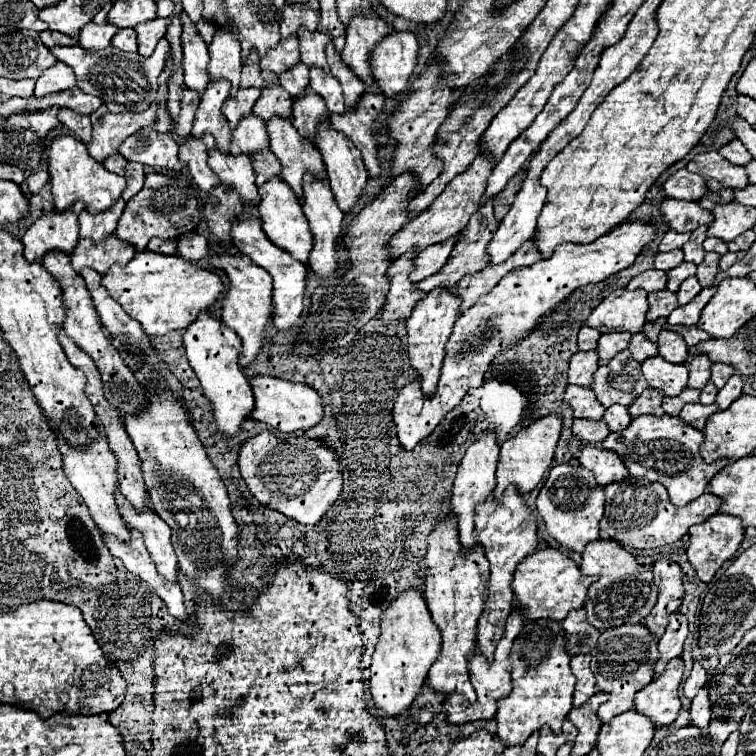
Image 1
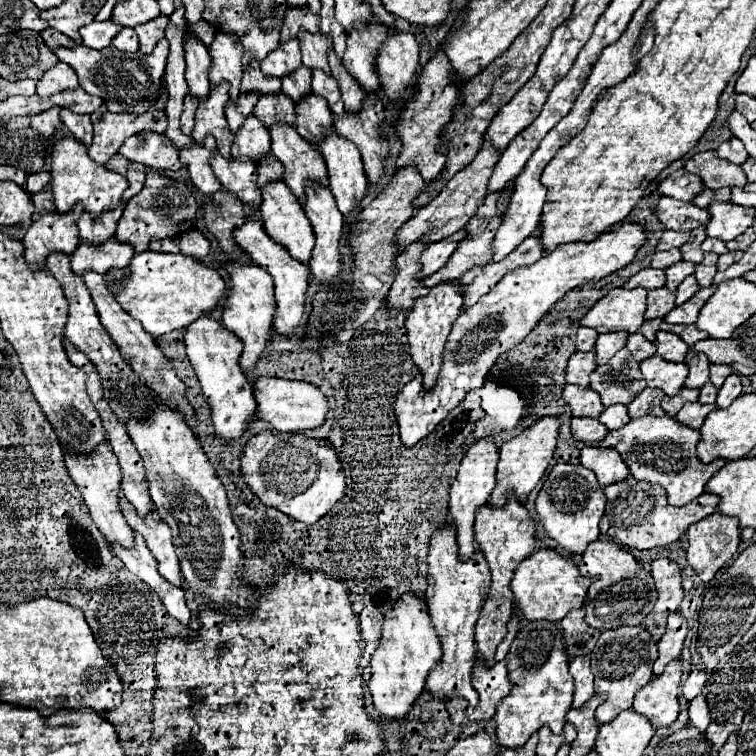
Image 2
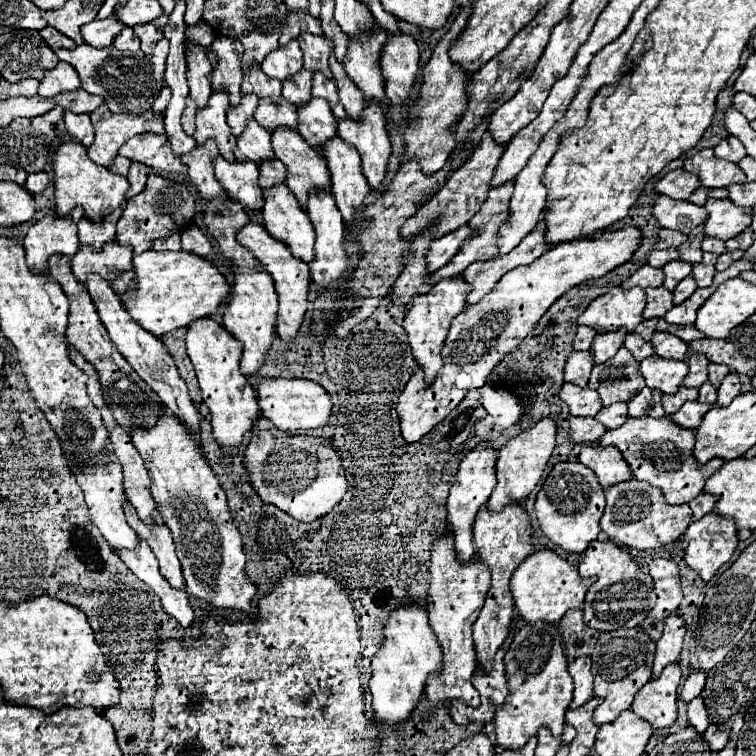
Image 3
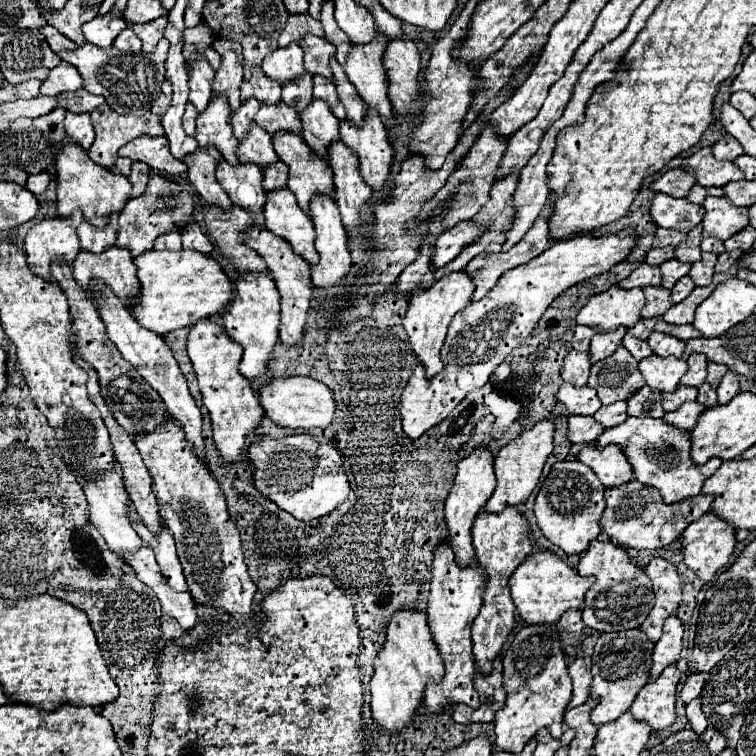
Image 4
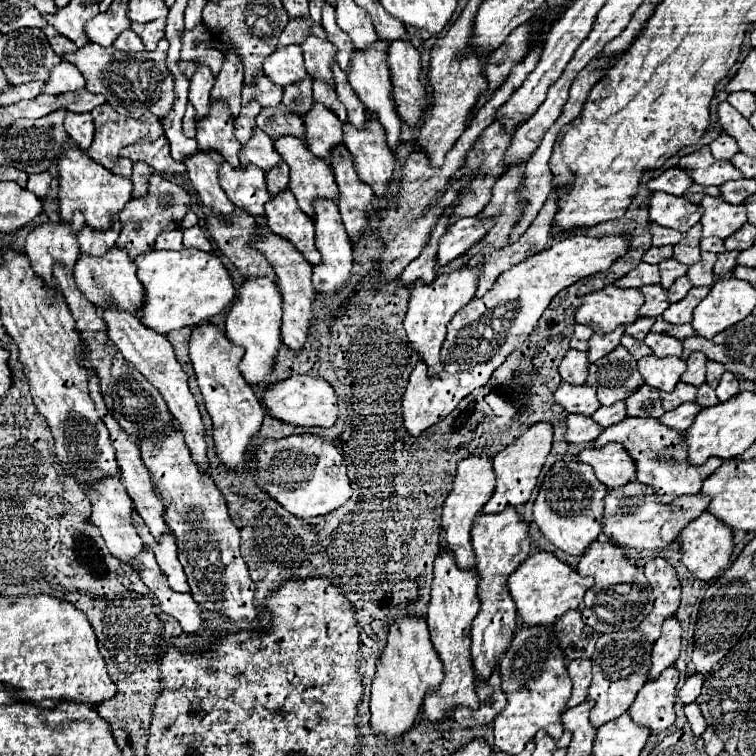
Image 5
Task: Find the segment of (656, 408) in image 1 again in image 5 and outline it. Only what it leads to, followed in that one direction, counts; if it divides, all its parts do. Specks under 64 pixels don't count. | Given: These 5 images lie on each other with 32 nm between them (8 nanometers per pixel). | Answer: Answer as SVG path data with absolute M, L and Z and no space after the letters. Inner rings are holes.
M646 384L640 390L636 390L632 396L628 396L626 408L628 408L628 416L660 418L664 414L664 408L660 402L660 390Z

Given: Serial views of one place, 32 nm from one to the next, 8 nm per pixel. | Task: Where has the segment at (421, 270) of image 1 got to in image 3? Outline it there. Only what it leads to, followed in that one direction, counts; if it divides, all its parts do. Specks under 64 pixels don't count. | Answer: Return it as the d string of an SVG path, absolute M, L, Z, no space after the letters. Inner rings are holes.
M462 224L460 228L456 228L456 232L448 232L448 234L440 236L438 240L434 240L430 244L430 250L426 256L428 272L436 272L444 264L448 264L452 260L452 256L456 256L456 252L460 250L460 244L464 244L464 240L468 240L468 236L472 236L472 228L468 228L468 224Z

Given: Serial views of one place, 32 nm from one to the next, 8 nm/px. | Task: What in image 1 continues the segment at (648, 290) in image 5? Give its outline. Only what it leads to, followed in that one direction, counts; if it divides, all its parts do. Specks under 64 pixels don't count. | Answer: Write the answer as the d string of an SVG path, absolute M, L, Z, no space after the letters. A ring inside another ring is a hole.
M664 290L664 292L650 292L648 294L648 304L650 304L648 316L646 316L648 322L652 322L656 318L666 318L678 306L676 294L668 292L668 290Z

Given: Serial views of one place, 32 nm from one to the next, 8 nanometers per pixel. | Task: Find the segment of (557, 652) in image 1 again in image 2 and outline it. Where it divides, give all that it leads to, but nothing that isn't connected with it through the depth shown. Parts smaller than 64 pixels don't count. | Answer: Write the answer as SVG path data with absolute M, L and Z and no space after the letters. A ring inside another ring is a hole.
M548 620L526 622L510 646L506 664L512 690L498 704L494 714L498 744L502 748L520 748L542 726L548 726L554 734L562 734L566 712L572 704L574 680L568 672L568 656L564 652L560 624Z

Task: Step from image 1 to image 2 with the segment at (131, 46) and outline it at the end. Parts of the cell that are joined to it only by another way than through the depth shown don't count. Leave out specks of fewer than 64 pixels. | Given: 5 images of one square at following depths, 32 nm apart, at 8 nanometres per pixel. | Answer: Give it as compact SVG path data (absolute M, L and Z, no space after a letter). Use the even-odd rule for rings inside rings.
M122 28L120 34L112 40L112 44L118 50L126 50L126 52L138 52L138 36L132 28Z

